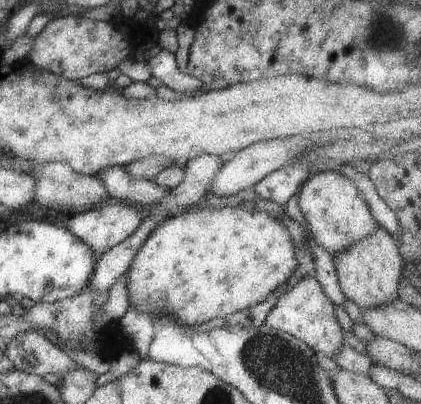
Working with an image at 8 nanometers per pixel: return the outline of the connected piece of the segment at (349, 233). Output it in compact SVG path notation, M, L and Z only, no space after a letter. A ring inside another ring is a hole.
M337 171L316 172L302 180L296 194L296 205L299 206L315 242L333 254L333 257L359 239L365 238L377 227L356 184Z

